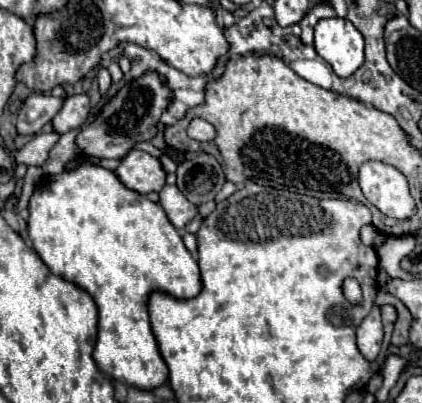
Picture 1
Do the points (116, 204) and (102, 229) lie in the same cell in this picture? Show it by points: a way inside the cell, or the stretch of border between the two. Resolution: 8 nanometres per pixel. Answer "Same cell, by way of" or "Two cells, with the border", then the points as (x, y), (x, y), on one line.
Same cell, by way of (112, 217)

